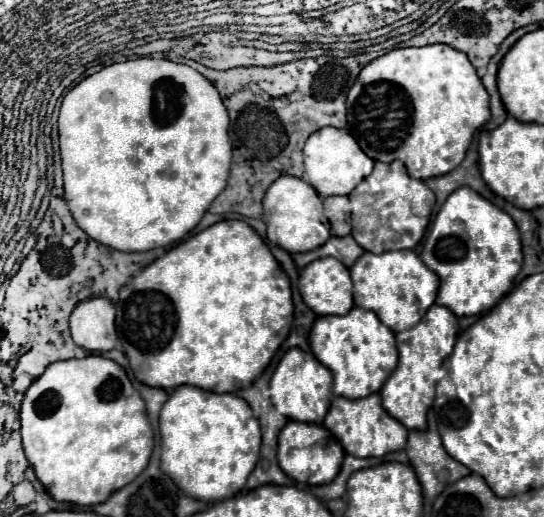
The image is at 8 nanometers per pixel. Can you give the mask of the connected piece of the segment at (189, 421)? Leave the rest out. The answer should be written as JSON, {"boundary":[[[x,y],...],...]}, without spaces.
{"boundary":[[[181,385],[171,391],[159,415],[161,471],[191,499],[223,501],[235,497],[247,483],[261,447],[259,423],[249,403],[237,395],[217,395]]]}

